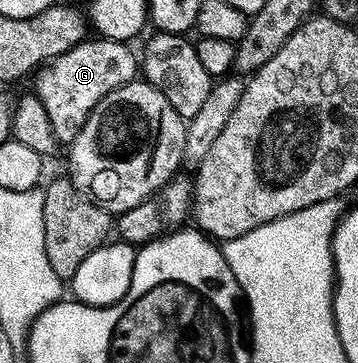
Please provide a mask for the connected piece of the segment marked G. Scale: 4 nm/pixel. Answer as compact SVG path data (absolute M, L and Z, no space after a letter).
M88 37L83 43L74 45L74 49L56 59L49 59L39 68L34 93L46 107L50 125L61 144L71 144L72 138L82 129L86 117L90 117L102 97L137 78L138 55L130 48L127 42Z

